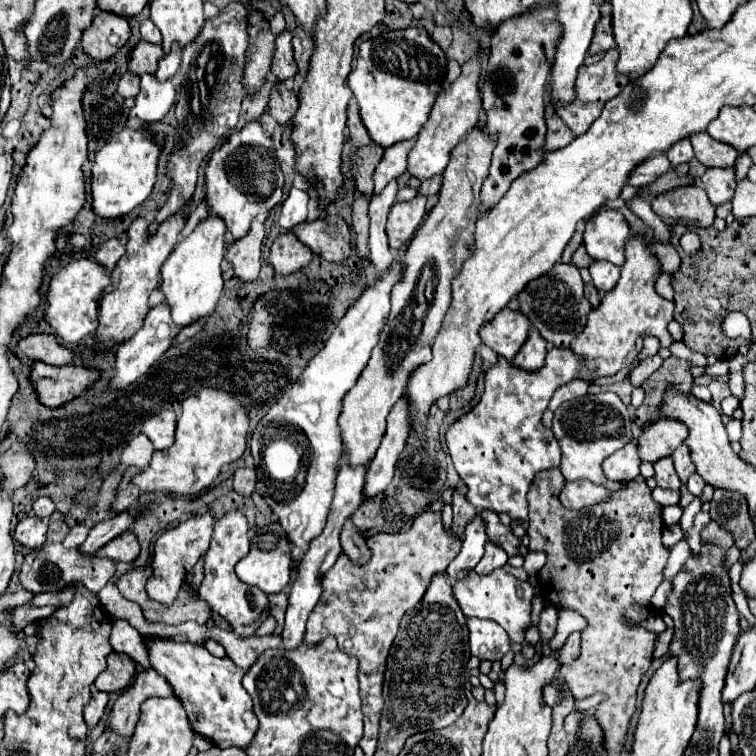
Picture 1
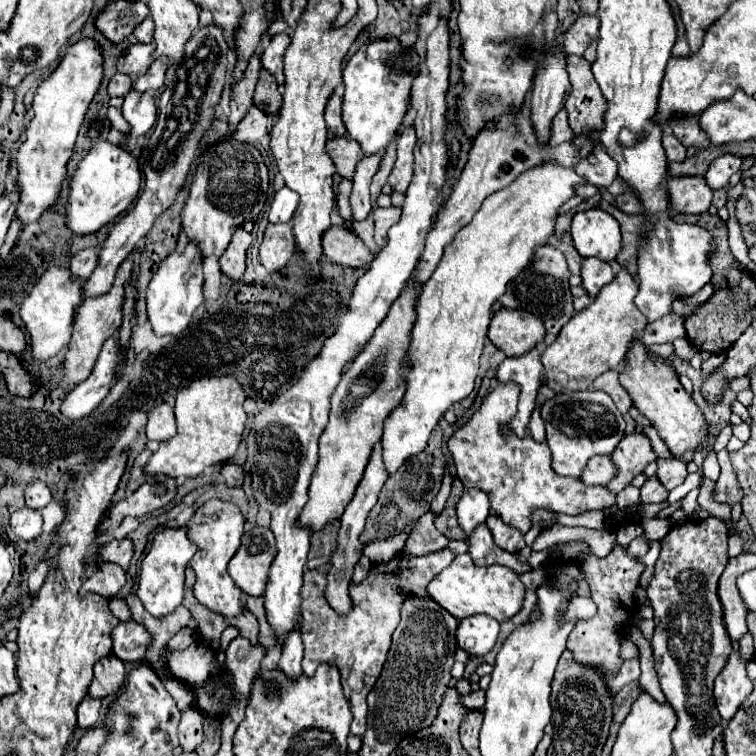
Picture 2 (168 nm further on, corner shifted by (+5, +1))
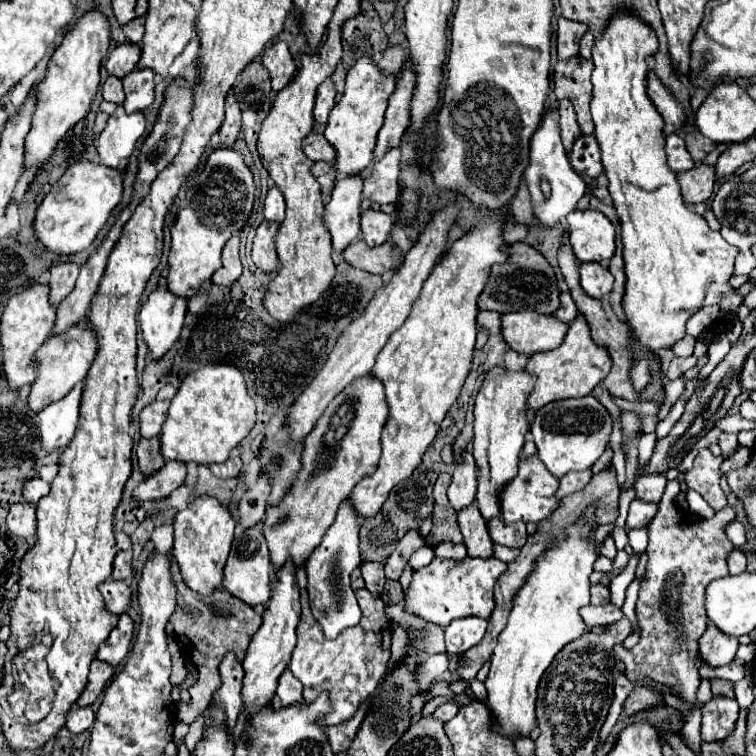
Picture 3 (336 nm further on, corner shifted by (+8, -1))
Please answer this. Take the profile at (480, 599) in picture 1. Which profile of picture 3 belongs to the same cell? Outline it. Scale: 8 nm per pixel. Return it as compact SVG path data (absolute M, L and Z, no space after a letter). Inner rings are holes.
M434 558L428 566L414 570L412 582L404 592L404 610L442 628L456 618L488 618L494 608L494 584L504 570L506 564L496 558L466 558L462 562Z

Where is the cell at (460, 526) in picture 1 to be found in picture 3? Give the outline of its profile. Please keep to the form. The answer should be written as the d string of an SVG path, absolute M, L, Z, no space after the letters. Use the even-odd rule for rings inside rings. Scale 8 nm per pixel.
M442 472L434 484L434 512L432 512L432 530L426 536L428 546L442 542L462 542L462 532L456 522L456 510L450 506L446 490L450 486L450 474Z

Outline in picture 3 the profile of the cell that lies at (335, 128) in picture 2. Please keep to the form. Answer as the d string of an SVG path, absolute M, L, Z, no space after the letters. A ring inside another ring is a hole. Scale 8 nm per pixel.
M328 78L318 86L318 94L316 94L316 106L314 106L314 120L318 124L326 124L328 122L328 114L334 106L334 96L336 96L336 86L334 82Z

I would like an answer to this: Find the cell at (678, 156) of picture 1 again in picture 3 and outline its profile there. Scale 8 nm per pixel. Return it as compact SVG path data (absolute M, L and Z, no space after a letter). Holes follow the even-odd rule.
M670 134L666 138L666 154L668 154L668 166L674 172L684 172L684 170L692 170L694 162L692 156L688 154L684 140L678 134Z

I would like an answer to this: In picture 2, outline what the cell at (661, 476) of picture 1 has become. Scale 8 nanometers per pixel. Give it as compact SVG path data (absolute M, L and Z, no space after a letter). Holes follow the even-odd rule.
M657 476L647 478L647 482L641 486L641 502L643 504L651 504L651 502L665 502L669 496L669 490L663 488L663 484L659 484Z

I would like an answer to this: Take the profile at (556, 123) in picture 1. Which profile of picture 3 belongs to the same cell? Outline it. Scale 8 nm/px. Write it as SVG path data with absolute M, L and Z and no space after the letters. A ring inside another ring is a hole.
M566 98L560 100L560 106L558 106L558 114L560 114L560 136L562 136L562 144L570 156L572 152L572 146L574 146L574 140L582 136L582 130L576 122L576 112L572 108L572 102L568 102Z

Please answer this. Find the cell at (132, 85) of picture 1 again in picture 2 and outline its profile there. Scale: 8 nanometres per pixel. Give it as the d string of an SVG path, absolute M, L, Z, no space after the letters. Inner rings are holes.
M115 74L109 80L109 96L125 96L131 90L131 78L127 74Z

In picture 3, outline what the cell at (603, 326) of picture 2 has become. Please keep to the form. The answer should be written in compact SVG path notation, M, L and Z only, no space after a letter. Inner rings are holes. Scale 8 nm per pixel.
M578 316L568 330L568 338L564 340L564 346L558 346L556 350L550 352L538 352L532 354L528 364L526 364L526 372L536 376L536 384L532 394L528 396L526 408L528 412L536 412L538 408L542 408L548 402L554 400L564 400L564 398L580 398L590 394L598 382L602 382L606 378L606 374L610 372L610 354L596 346L592 336L590 336L590 328L584 322L582 316Z

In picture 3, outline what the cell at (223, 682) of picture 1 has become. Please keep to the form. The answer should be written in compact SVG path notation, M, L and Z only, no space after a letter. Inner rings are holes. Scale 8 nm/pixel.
M122 614L116 628L110 632L110 636L98 646L96 650L96 660L102 660L110 666L118 666L126 654L130 652L130 642L132 642L132 630L134 624L128 614Z

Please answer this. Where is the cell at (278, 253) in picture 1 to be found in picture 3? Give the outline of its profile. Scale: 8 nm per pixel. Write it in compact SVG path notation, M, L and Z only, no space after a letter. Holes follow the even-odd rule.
M264 220L254 236L252 242L252 260L262 272L274 272L278 268L278 254L276 254L276 234L278 222Z

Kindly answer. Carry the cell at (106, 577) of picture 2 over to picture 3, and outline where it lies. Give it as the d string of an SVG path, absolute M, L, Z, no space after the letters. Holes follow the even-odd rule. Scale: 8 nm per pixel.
M106 580L100 586L100 592L104 596L104 606L108 612L122 616L132 602L132 592L126 582L116 582L116 580Z

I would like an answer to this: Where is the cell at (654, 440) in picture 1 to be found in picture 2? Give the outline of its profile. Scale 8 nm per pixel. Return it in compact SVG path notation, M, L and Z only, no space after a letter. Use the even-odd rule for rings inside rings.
M627 434L611 458L617 466L617 476L607 484L607 488L615 494L619 494L633 480L633 476L641 474L649 462L657 460L651 440L645 434Z

